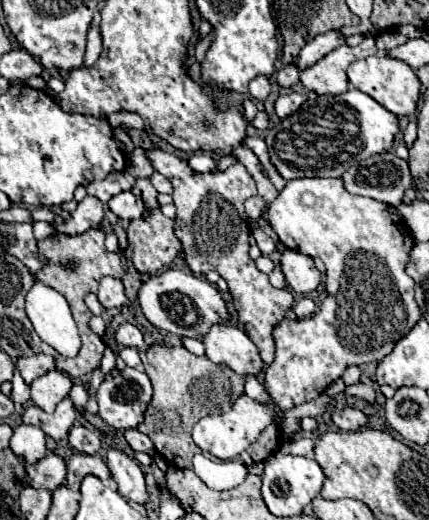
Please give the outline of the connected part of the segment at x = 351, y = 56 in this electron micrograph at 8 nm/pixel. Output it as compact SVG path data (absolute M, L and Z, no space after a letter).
M365 38L359 45L355 47L349 47L346 44L339 46L335 50L331 51L327 56L323 56L319 62L315 62L311 68L303 70L301 72L301 84L307 88L307 90L313 90L317 94L343 94L347 92L349 88L349 82L347 82L347 68L349 65L359 59L374 55L378 52L374 38Z

